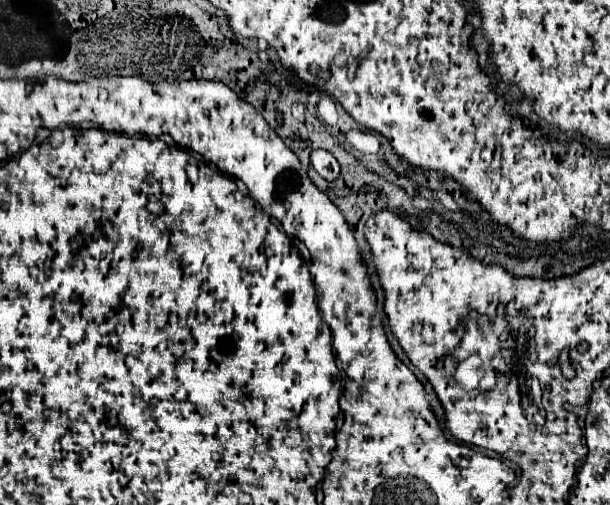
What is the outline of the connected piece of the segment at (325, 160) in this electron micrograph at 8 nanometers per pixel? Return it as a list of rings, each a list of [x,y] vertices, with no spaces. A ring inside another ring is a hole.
[[[314,150],[312,156],[310,156],[310,160],[312,160],[314,170],[320,176],[324,176],[326,180],[336,180],[340,176],[340,164],[338,164],[338,160],[330,152],[326,152],[326,150]]]

